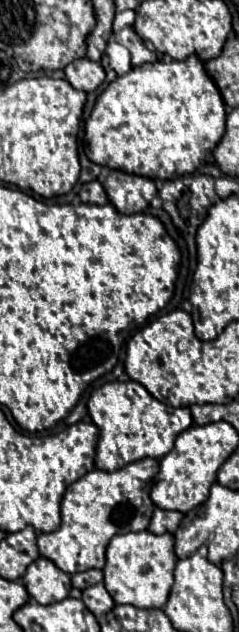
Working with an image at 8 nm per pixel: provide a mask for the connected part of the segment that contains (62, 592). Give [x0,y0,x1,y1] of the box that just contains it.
[22,559,72,605]

